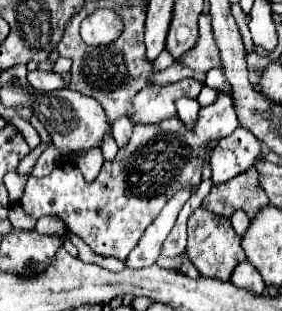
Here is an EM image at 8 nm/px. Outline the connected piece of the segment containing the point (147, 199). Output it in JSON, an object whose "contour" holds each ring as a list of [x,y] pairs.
{"contour":[[[218,92],[218,98],[214,104],[200,108],[194,128],[188,128],[178,116],[164,118],[158,124],[134,124],[134,134],[132,134],[130,142],[118,150],[114,160],[106,160],[102,164],[102,170],[94,182],[86,182],[80,168],[72,162],[56,166],[44,178],[28,178],[24,196],[20,198],[20,206],[34,220],[48,216],[48,214],[60,214],[62,220],[66,222],[66,226],[76,236],[80,236],[96,254],[126,260],[128,254],[140,242],[144,230],[162,212],[166,202],[182,188],[198,186],[202,182],[202,168],[204,168],[206,154],[208,154],[206,142],[226,138],[228,134],[232,134],[236,130],[236,126],[238,126],[238,120],[236,120],[236,114],[232,108],[232,98],[226,92]]]}

